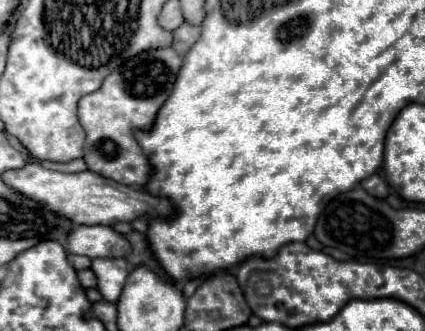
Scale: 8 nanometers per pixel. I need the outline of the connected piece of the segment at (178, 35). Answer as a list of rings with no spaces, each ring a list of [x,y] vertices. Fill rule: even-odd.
[[[184,23],[174,31],[174,49],[178,55],[186,55],[188,49],[192,47],[192,43],[196,43],[196,39],[200,37],[200,27]]]

